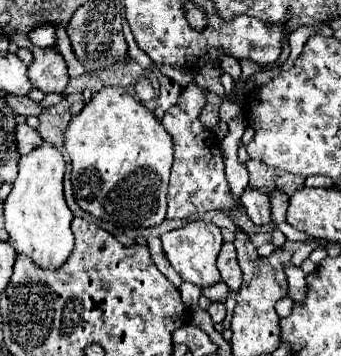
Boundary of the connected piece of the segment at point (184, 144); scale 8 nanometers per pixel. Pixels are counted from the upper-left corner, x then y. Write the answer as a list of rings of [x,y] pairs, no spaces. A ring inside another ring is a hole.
[[[191,81],[183,91],[177,103],[165,113],[163,127],[171,133],[175,145],[175,163],[171,167],[171,181],[167,193],[167,219],[185,219],[193,213],[205,213],[219,209],[223,211],[241,231],[245,233],[273,233],[277,225],[269,221],[267,225],[255,225],[245,209],[235,201],[233,193],[229,193],[229,185],[225,179],[225,159],[221,153],[221,143],[205,125],[199,121],[199,113],[205,105],[205,93]]]

